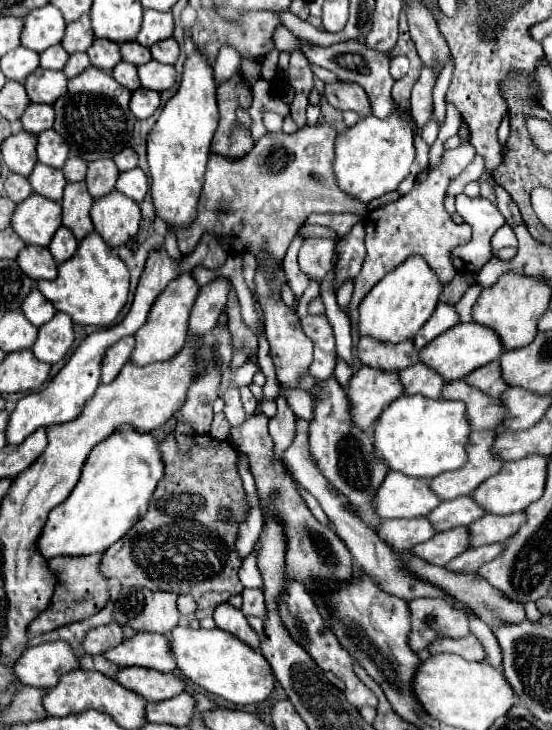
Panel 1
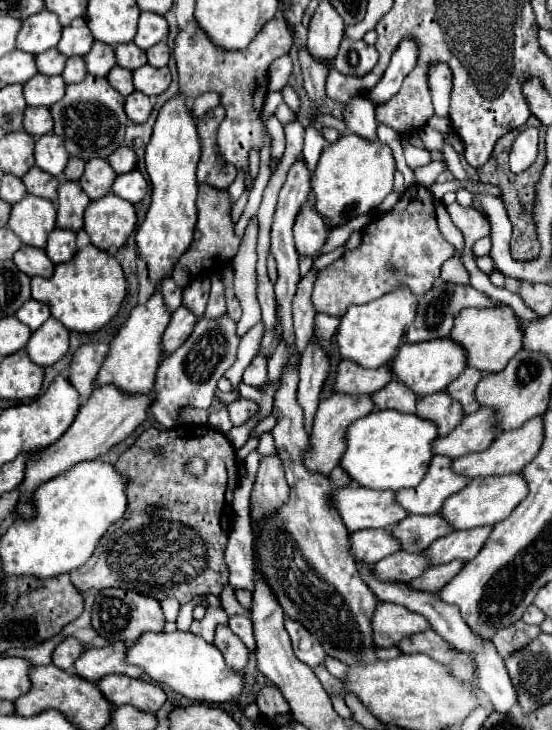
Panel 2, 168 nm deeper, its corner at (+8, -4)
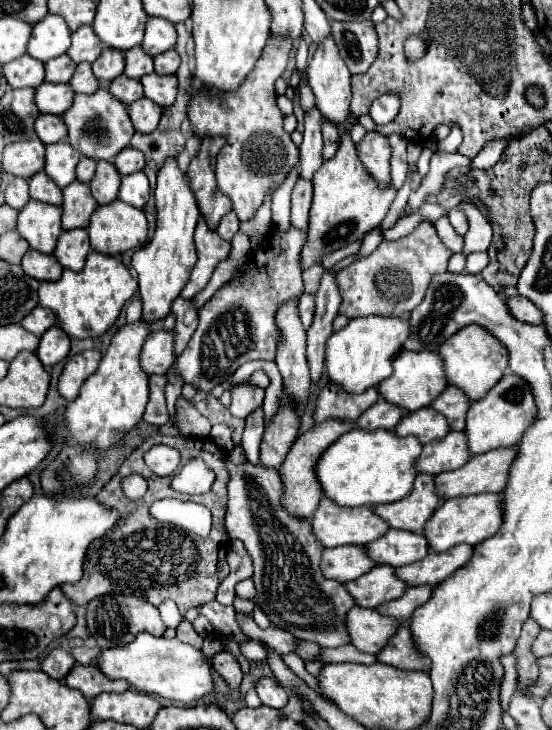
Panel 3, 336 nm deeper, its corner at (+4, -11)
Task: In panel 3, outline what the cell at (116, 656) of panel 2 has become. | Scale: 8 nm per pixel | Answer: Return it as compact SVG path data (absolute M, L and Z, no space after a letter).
M93 664L89 666L75 666L67 676L65 676L65 686L79 690L87 700L93 700L97 694L101 692L125 692L129 688L129 684L125 684L125 680L105 680L105 676L101 676L101 672L97 672L97 668L93 668Z

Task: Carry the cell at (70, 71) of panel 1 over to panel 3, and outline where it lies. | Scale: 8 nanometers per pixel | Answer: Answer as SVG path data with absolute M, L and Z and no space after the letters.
M81 62L81 64L77 66L75 76L71 78L69 84L73 86L75 92L81 92L81 94L93 94L93 92L99 88L99 80L95 78L89 62Z

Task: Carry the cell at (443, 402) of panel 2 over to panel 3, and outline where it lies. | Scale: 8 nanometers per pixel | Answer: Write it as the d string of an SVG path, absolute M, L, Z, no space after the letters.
M419 408L415 412L405 414L395 426L397 436L415 436L421 444L443 438L449 432L449 424L445 424L445 416L437 416L433 408Z

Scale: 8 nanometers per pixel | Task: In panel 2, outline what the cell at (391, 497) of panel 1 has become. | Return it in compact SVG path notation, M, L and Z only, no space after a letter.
M351 485L347 489L335 489L333 503L339 509L339 515L349 533L359 529L391 529L399 521L403 521L409 513L399 505L395 491L381 491L381 489L365 489L359 485Z

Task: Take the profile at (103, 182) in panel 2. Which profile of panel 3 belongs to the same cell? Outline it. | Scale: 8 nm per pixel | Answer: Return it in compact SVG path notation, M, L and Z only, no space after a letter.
M99 160L97 162L97 172L95 178L91 180L91 192L93 198L97 200L97 204L109 204L117 198L119 194L119 186L121 186L121 174L117 172L117 168L107 162L107 160Z

